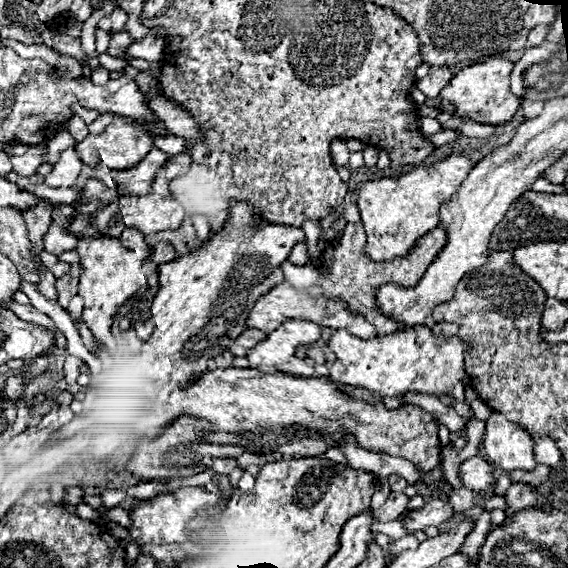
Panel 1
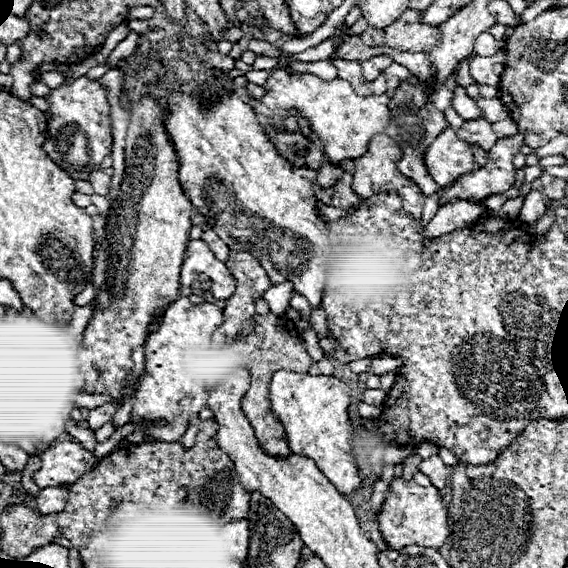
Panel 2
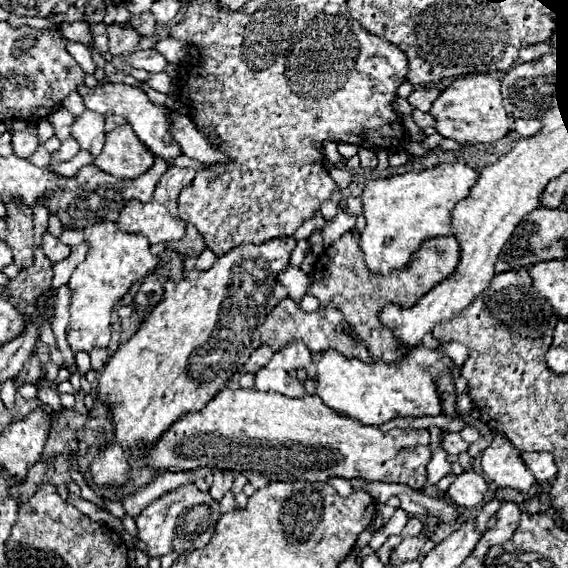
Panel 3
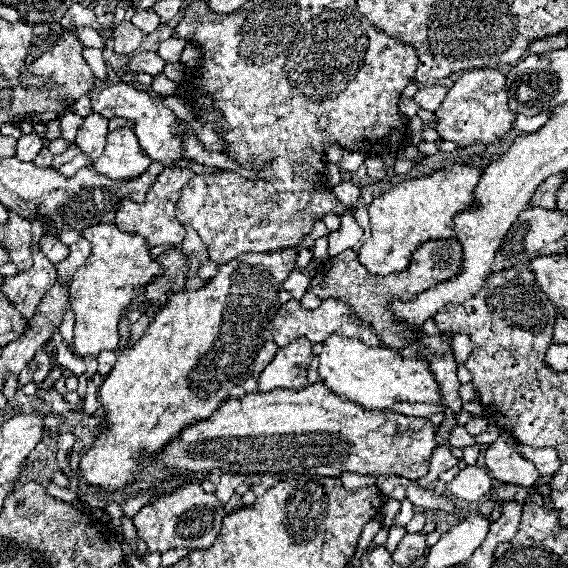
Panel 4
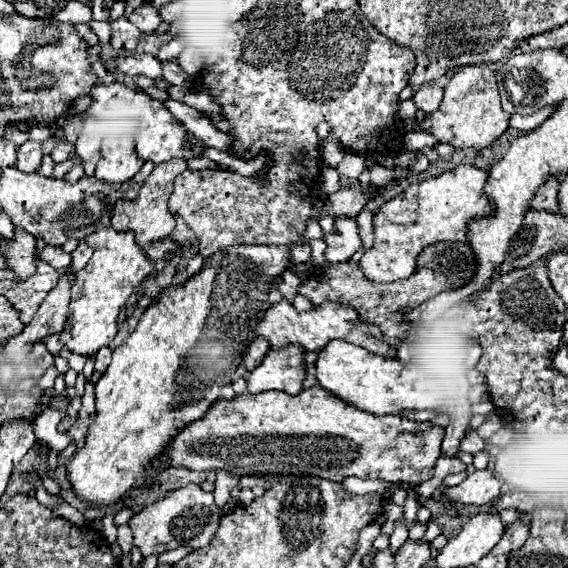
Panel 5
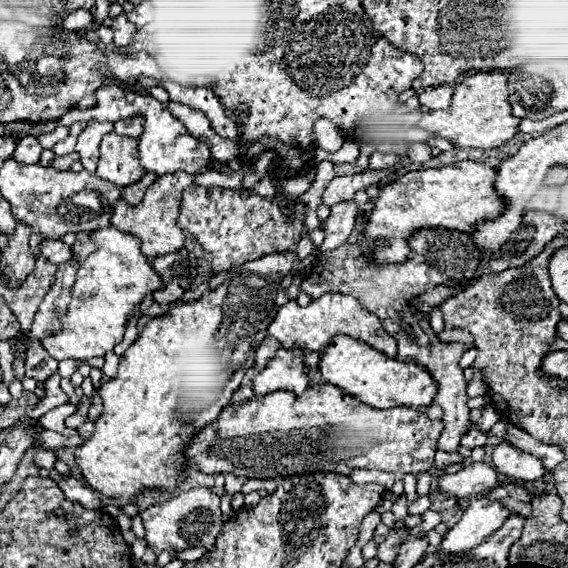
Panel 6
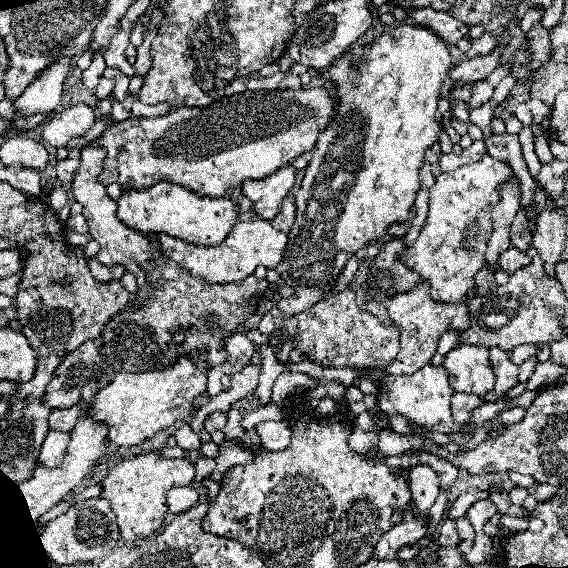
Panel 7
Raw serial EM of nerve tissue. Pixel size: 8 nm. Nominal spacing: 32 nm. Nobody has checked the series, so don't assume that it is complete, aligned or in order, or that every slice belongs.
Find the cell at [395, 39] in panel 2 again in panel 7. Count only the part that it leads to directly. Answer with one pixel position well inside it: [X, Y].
[553, 232]

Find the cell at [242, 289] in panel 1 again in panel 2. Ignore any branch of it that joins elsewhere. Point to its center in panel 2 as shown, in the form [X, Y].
[256, 203]

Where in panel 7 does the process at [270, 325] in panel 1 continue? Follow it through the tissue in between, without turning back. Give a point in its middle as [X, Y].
[255, 241]

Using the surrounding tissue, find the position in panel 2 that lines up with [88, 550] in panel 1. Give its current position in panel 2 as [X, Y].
[78, 31]

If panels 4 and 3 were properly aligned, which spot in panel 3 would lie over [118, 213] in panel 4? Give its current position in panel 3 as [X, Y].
[121, 213]

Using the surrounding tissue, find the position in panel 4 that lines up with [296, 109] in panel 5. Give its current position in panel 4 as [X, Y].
[296, 107]

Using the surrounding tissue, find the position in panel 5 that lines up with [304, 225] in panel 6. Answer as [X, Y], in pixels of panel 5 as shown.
[303, 230]

